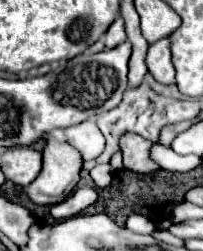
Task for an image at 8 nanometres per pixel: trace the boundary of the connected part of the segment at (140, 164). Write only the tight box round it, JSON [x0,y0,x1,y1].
[120,132,158,172]

